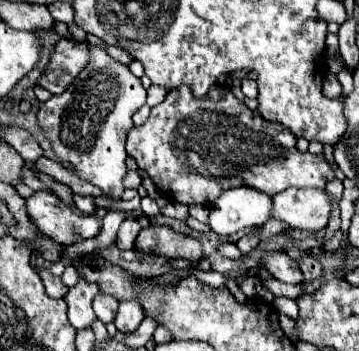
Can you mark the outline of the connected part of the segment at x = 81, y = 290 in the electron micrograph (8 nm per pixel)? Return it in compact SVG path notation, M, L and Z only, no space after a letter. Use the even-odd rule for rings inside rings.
M81 277L77 281L77 285L67 291L67 295L65 295L65 301L69 307L67 315L69 315L69 321L75 329L85 329L95 319L95 313L91 309L91 301L97 293L99 293L97 283L89 283L87 279L81 279Z

